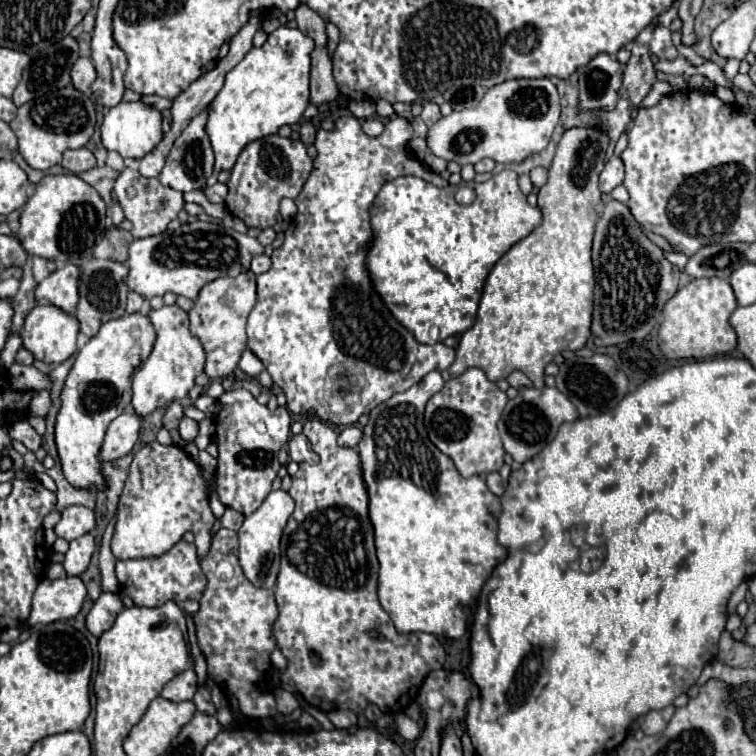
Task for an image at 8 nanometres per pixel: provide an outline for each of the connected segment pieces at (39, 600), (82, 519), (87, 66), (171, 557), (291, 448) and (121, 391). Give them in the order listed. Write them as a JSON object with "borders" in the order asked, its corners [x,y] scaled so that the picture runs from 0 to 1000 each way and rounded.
{"borders":[[[[87,762],[82,767],[58,765],[45,783],[37,828],[93,820],[108,807],[111,791],[114,775],[103,762]]],[[[90,669],[82,677],[82,688],[74,693],[74,706],[85,714],[101,714],[108,706],[116,706],[127,696],[124,677],[114,669]]],[[[119,77],[101,79],[101,85],[95,87],[95,111],[106,122],[116,124],[124,106],[127,106],[127,101],[124,101],[124,85],[122,85],[122,79]]],[[[238,714],[225,730],[209,738],[185,738],[185,741],[156,741],[153,743],[153,765],[159,770],[159,780],[164,788],[177,794],[180,802],[206,804],[222,794],[233,799],[243,794],[265,794],[270,783],[270,757],[262,746],[262,733],[257,717]]],[[[392,574],[381,585],[381,601],[392,612],[414,611],[421,612],[421,602],[411,594],[407,579],[402,574]]],[[[177,413],[132,431],[130,442],[103,463],[98,484],[82,516],[82,537],[74,553],[74,590],[82,624],[98,646],[140,648],[132,593],[143,561],[159,550],[175,529],[175,495],[196,474],[196,450],[204,450],[204,431],[196,418]]]]}

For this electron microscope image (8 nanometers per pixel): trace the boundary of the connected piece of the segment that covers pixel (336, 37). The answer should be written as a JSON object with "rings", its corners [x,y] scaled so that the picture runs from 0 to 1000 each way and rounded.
{"rings":[[[434,28],[431,29],[431,44],[434,48],[434,70],[439,77],[450,53],[450,44],[447,37],[440,30]]]}

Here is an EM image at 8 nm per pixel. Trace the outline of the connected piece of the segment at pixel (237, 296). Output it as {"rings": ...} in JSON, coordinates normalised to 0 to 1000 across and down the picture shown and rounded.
{"rings":[[[323,360],[315,368],[291,368],[272,376],[257,399],[251,418],[251,439],[265,447],[272,463],[270,492],[280,503],[299,500],[315,484],[320,466],[325,463],[325,421],[339,402],[339,365],[336,360]]]}

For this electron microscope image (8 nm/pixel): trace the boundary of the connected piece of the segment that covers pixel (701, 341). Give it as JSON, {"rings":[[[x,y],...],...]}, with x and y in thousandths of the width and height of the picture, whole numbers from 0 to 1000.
{"rings":[[[923,368],[913,370],[902,384],[897,384],[889,397],[878,405],[878,423],[870,434],[870,458],[884,476],[910,476],[910,474],[942,474],[963,468],[974,460],[974,439],[963,421],[976,407],[971,384],[958,368]]]}

